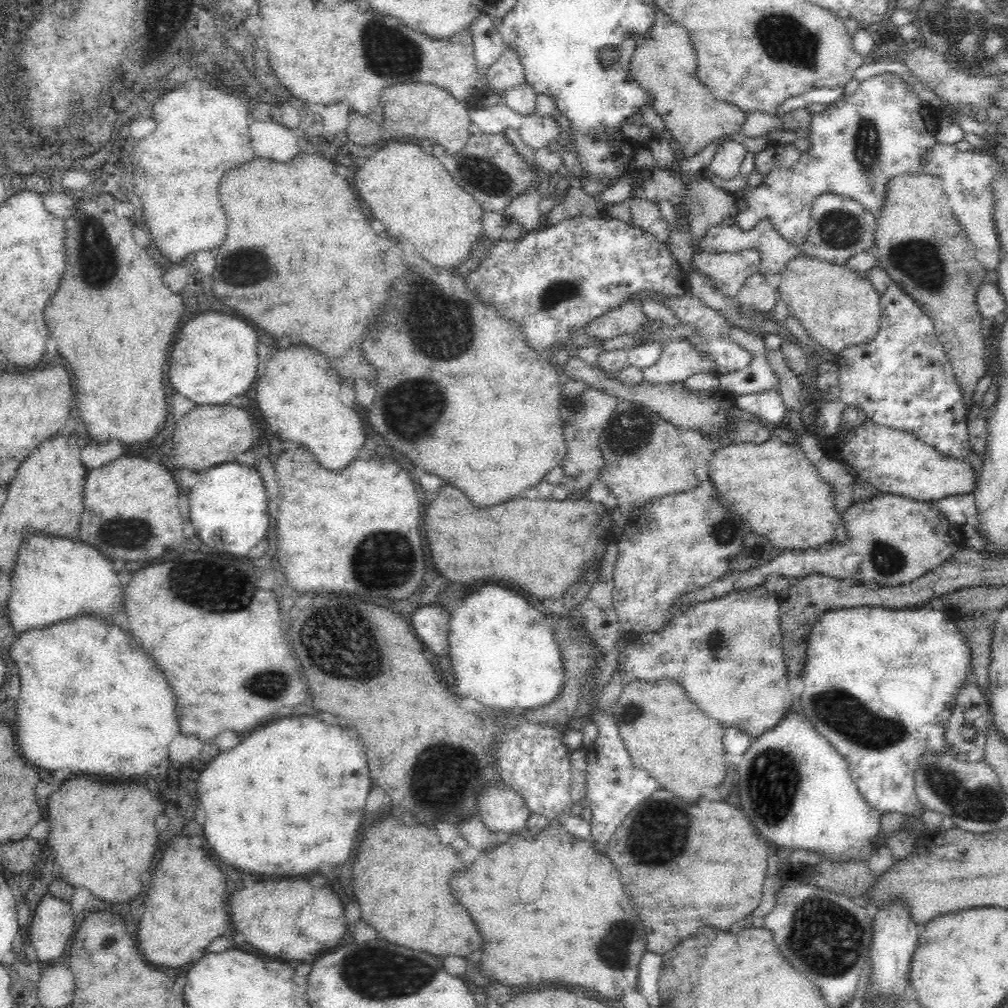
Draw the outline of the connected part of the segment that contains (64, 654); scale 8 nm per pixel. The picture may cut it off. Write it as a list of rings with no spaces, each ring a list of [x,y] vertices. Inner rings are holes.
[[[82,615],[75,619],[65,620],[52,626],[44,627],[44,630],[31,630],[18,634],[10,648],[12,660],[20,668],[20,680],[22,680],[22,692],[16,700],[16,712],[18,714],[14,727],[16,739],[22,756],[34,765],[42,774],[56,772],[62,768],[68,768],[74,774],[88,774],[88,776],[100,776],[100,778],[140,778],[144,776],[152,766],[162,766],[168,758],[168,744],[180,734],[180,724],[176,718],[176,701],[170,684],[166,682],[164,674],[156,668],[155,660],[134,640],[129,631],[106,623],[92,615]]]

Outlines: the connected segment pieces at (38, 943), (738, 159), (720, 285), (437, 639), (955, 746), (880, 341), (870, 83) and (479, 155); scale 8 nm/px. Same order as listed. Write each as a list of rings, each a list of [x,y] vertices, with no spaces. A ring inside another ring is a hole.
[[[47,894],[30,916],[28,938],[40,963],[53,964],[68,947],[74,932],[72,907],[68,902]]]
[[[727,139],[716,150],[708,168],[708,175],[716,175],[722,180],[730,180],[739,175],[746,150],[740,143]]]
[[[752,248],[720,254],[696,250],[692,261],[695,269],[711,278],[718,290],[735,297],[745,280],[759,272],[763,260],[761,252]]]
[[[430,604],[414,610],[411,626],[430,656],[441,657],[449,650],[449,607]]]
[[[971,677],[959,690],[959,695],[956,697],[952,707],[952,714],[947,720],[945,739],[947,744],[949,744],[949,752],[951,752],[952,756],[962,762],[976,762],[982,759],[987,736],[986,732],[988,730],[988,720],[992,716],[991,707],[988,707],[980,687]]]
[[[891,282],[887,292],[881,295],[880,308],[882,324],[872,342],[848,346],[838,354],[835,364],[840,382],[840,397],[821,404],[816,423],[809,426],[808,432],[822,441],[830,438],[840,428],[841,412],[844,406],[853,404],[860,407],[867,418],[876,424],[909,432],[942,455],[950,456],[955,460],[969,460],[972,451],[969,443],[966,407],[964,407],[953,366],[936,335],[933,321],[912,297],[894,282]]]
[[[879,67],[868,69],[860,75],[860,84],[854,94],[841,96],[822,113],[813,113],[809,151],[792,169],[775,169],[763,177],[763,183],[755,188],[748,196],[745,206],[741,206],[737,216],[737,225],[744,231],[749,231],[762,218],[772,221],[776,231],[787,243],[799,247],[809,235],[811,227],[811,208],[813,200],[826,193],[844,195],[862,204],[864,210],[874,215],[875,222],[883,210],[887,184],[898,175],[914,175],[920,170],[920,154],[928,151],[936,144],[937,124],[942,111],[930,104],[920,104],[918,95],[908,92],[902,83],[900,75],[882,71]]]
[[[504,133],[491,135],[483,134],[481,137],[474,137],[469,140],[466,147],[456,155],[447,156],[444,147],[438,143],[432,143],[432,151],[429,154],[434,155],[443,163],[443,167],[451,173],[452,180],[456,181],[464,192],[470,193],[479,203],[480,208],[488,212],[505,212],[505,208],[511,203],[511,200],[522,194],[530,184],[537,184],[537,188],[542,194],[557,194],[560,200],[566,190],[570,188],[570,182],[559,176],[557,173],[550,179],[542,168],[536,173],[528,169],[528,165],[520,159],[516,148],[512,147],[508,137]]]

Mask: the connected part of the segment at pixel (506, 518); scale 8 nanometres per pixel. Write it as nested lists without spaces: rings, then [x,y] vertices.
[[[446,484],[440,488],[438,498],[426,510],[424,530],[434,566],[448,580],[468,586],[490,578],[512,582],[546,606],[549,600],[554,602],[564,598],[568,587],[583,579],[592,566],[594,569],[600,566],[608,544],[608,540],[604,543],[604,538],[613,528],[611,514],[612,509],[581,497],[568,497],[564,500],[540,499],[538,502],[522,498],[510,500],[502,506],[498,504],[492,508],[474,508],[472,502],[458,488]]]

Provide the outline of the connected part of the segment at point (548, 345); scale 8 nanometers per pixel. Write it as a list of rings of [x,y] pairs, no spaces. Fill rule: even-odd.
[[[579,215],[569,219],[564,219],[563,221],[554,225],[544,226],[537,231],[529,231],[529,233],[527,233],[524,238],[510,241],[500,238],[491,246],[490,252],[481,260],[478,266],[475,266],[475,268],[478,268],[478,270],[476,270],[476,272],[470,272],[470,274],[468,274],[468,278],[466,278],[466,286],[468,286],[468,288],[470,288],[472,292],[476,292],[476,294],[480,296],[480,300],[484,300],[486,304],[490,304],[490,306],[494,307],[494,309],[496,309],[496,311],[498,311],[498,313],[503,316],[504,321],[516,321],[521,329],[521,337],[525,340],[525,344],[533,352],[544,352],[544,350],[550,350],[554,346],[559,345],[568,347],[572,352],[574,352],[577,349],[569,342],[570,333],[583,332],[582,329],[584,329],[590,321],[595,320],[598,316],[604,314],[604,312],[610,311],[610,308],[616,307],[618,306],[618,304],[622,304],[622,302],[626,301],[629,298],[629,293],[648,290],[648,292],[658,292],[658,294],[664,294],[665,298],[662,298],[662,303],[660,304],[665,306],[668,310],[672,311],[672,313],[676,316],[676,319],[678,319],[678,324],[670,327],[664,325],[661,320],[652,320],[651,318],[649,318],[649,321],[646,325],[643,325],[640,329],[637,329],[636,331],[630,333],[632,338],[639,339],[639,342],[641,341],[640,343],[635,343],[633,346],[630,346],[630,348],[626,348],[625,350],[610,350],[610,352],[602,352],[600,354],[600,356],[597,358],[597,365],[602,370],[608,373],[614,373],[626,367],[636,367],[642,370],[643,368],[648,368],[649,366],[656,364],[660,356],[662,356],[662,352],[664,352],[665,343],[663,342],[663,344],[659,344],[659,342],[656,342],[655,340],[642,340],[644,340],[647,335],[656,333],[659,329],[675,329],[675,327],[685,325],[692,327],[692,329],[694,329],[694,333],[691,336],[678,340],[686,340],[693,347],[693,350],[695,350],[695,352],[699,352],[701,356],[702,354],[706,354],[708,356],[708,359],[712,361],[712,370],[708,371],[712,371],[720,376],[724,373],[733,373],[734,371],[742,370],[751,363],[752,354],[749,352],[749,350],[742,348],[742,346],[736,344],[736,342],[730,339],[732,326],[725,319],[725,317],[721,316],[717,310],[706,306],[699,298],[696,298],[694,295],[685,295],[686,292],[690,291],[687,274],[675,261],[675,258],[671,255],[669,247],[656,239],[656,237],[654,235],[651,235],[650,232],[643,231],[635,225],[626,224],[626,222],[615,219],[612,216],[611,218],[590,218],[586,215]]]

